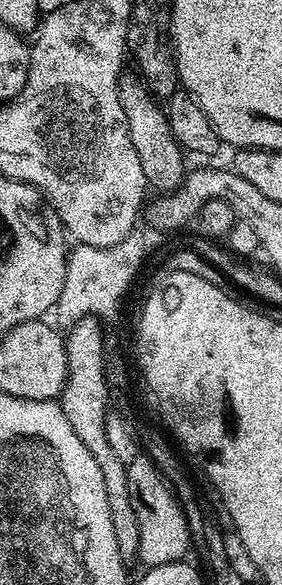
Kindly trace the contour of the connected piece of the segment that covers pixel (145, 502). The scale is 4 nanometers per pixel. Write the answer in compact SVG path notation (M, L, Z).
M138 455L128 465L127 491L131 491L131 507L135 507L135 519L139 521L137 557L142 561L142 566L170 565L173 561L182 560L185 552L191 549L187 519L176 493L149 455Z

